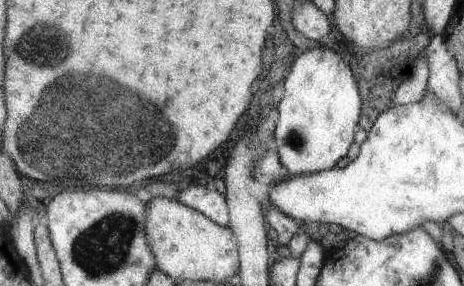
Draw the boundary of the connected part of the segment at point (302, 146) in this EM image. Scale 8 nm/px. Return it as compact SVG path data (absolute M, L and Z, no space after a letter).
M344 40L337 48L314 46L297 53L291 63L290 72L283 81L284 93L276 107L278 118L273 130L279 162L289 171L290 175L311 174L333 168L336 161L346 155L352 143L352 133L354 133L354 127L360 115L361 99L354 71L344 59L349 50L354 52L355 58L360 53Z

